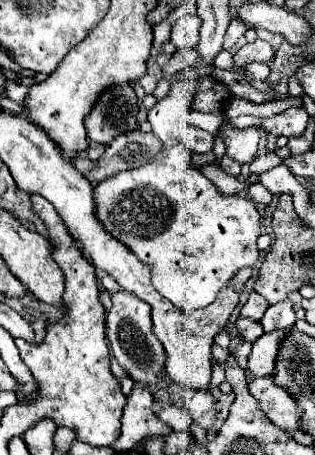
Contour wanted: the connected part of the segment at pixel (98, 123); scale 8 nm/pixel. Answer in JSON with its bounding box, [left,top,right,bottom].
[85,83,137,145]

